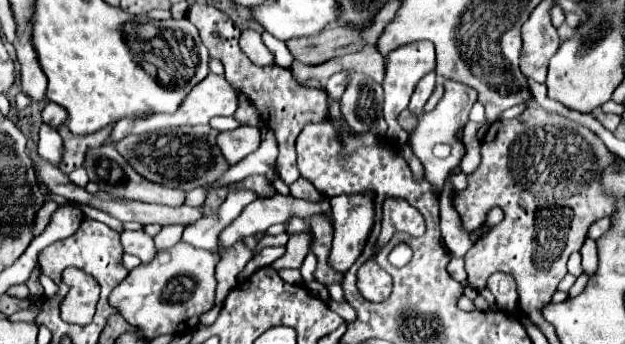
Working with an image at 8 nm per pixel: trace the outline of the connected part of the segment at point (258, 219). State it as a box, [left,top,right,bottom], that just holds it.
[218,196,330,248]

